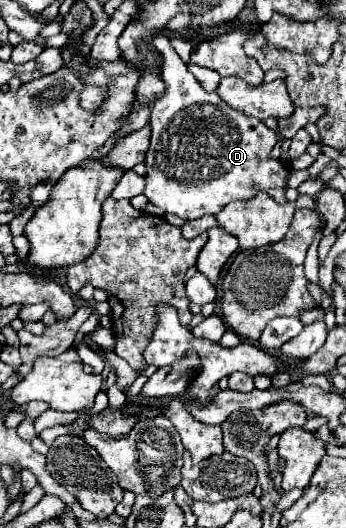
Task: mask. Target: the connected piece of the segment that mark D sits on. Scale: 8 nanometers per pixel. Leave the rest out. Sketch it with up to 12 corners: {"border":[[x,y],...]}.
{"border":[[165,34],[147,200],[183,220],[259,190],[277,134],[205,92]]}

